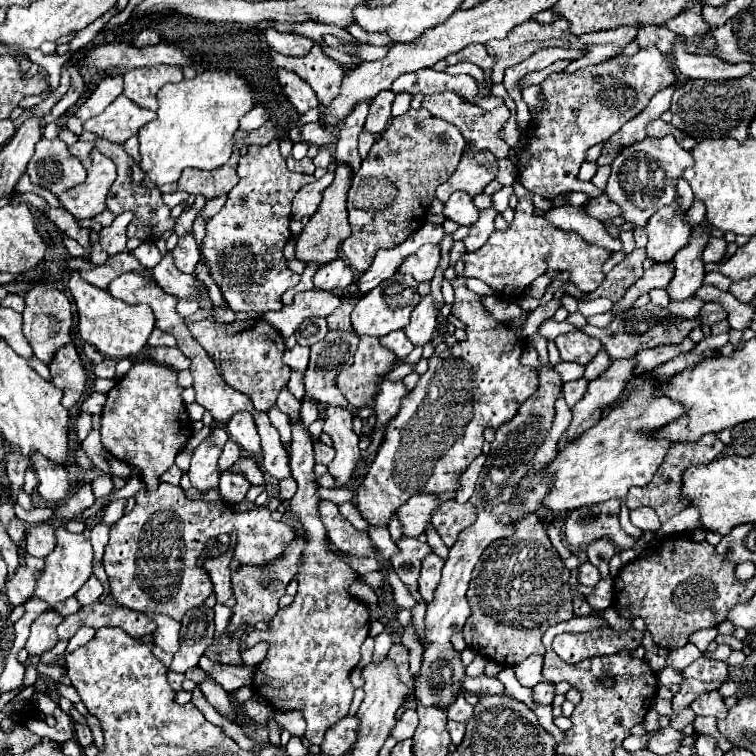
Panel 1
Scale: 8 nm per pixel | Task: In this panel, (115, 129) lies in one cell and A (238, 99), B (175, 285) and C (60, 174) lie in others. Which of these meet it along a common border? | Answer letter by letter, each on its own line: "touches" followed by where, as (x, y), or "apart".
A: touches (148, 122)
B: apart
C: apart

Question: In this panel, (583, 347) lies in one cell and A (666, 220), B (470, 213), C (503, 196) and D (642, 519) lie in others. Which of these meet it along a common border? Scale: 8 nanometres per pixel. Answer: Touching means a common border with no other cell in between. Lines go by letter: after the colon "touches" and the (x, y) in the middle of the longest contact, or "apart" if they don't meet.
A: apart
B: apart
C: apart
D: apart

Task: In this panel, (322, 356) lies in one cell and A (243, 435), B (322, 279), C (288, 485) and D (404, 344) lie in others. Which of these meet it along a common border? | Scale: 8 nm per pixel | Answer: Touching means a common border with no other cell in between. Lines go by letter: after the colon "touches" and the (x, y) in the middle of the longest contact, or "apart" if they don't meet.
A: apart
B: apart
C: apart
D: apart

